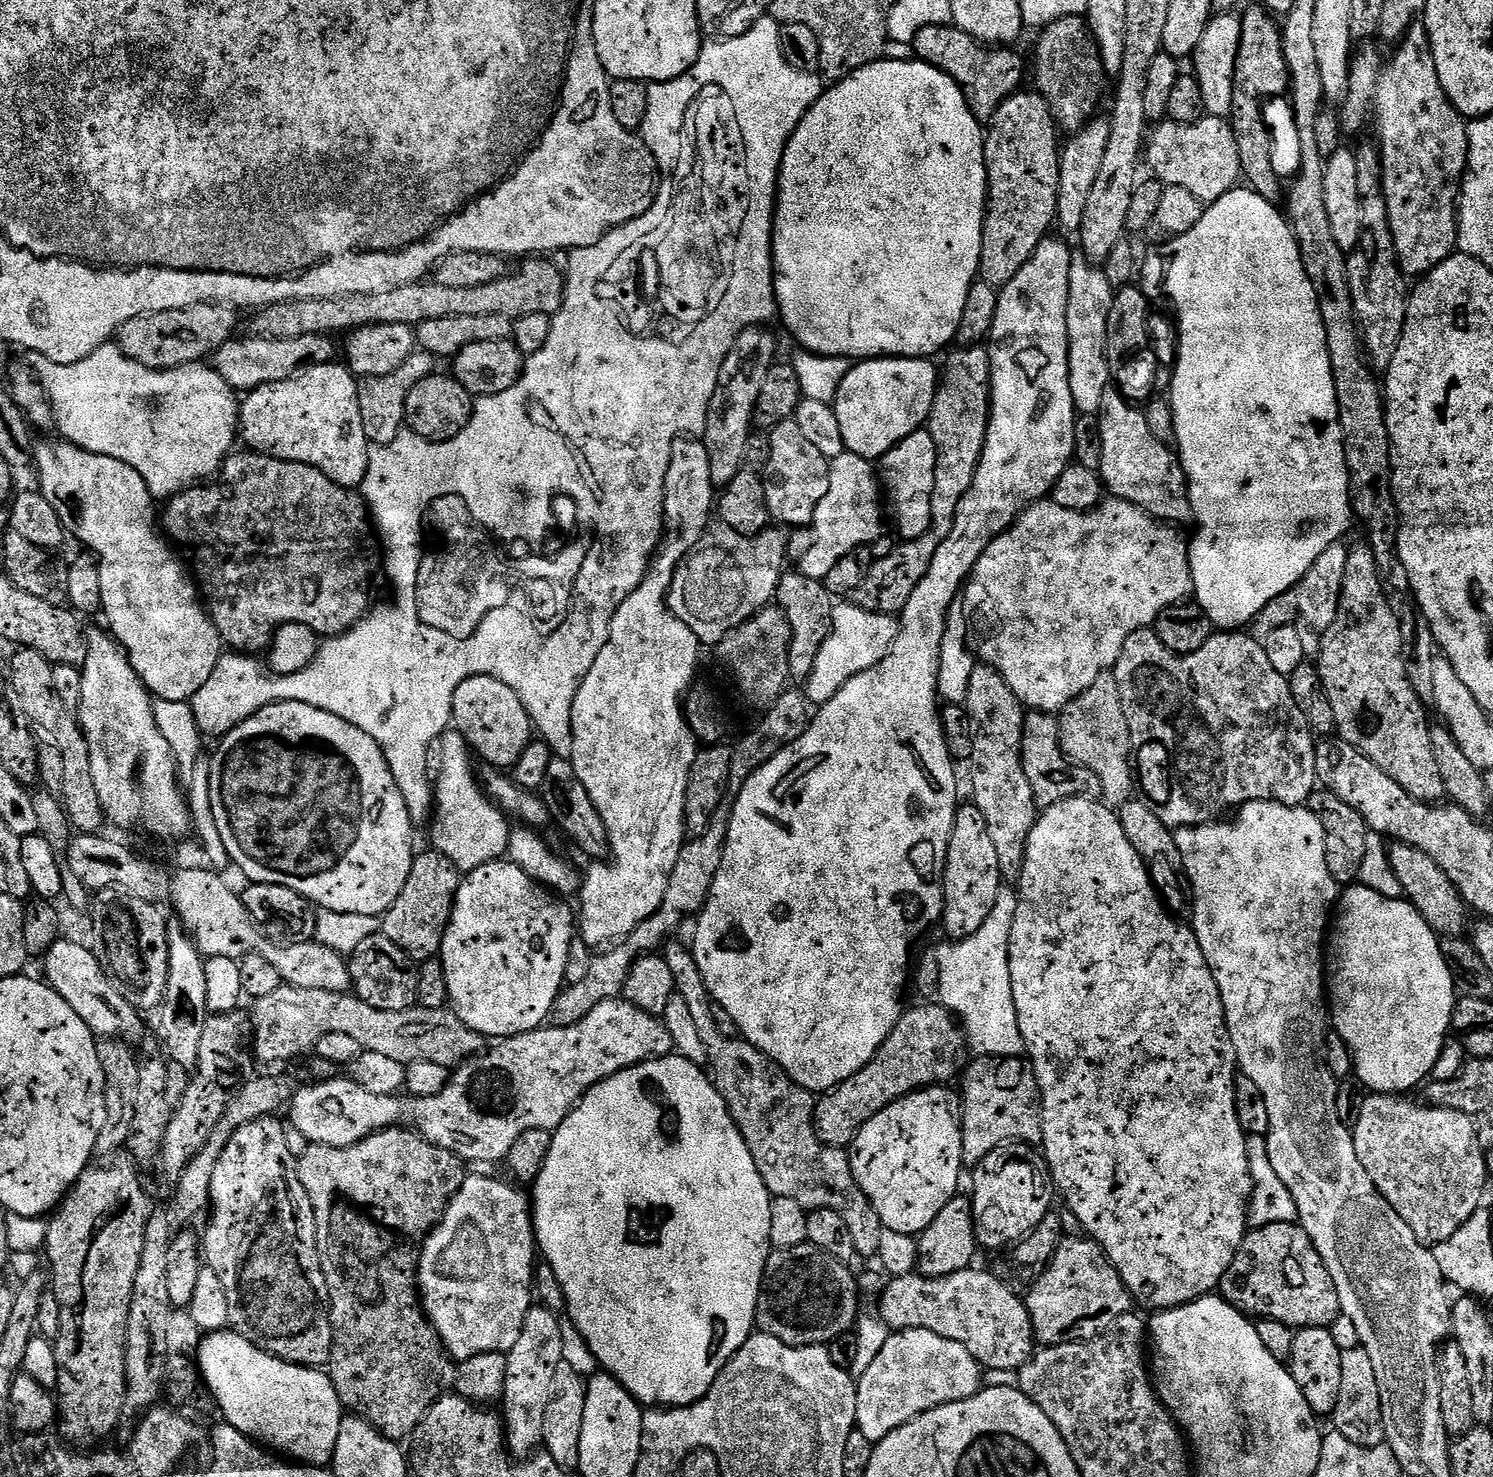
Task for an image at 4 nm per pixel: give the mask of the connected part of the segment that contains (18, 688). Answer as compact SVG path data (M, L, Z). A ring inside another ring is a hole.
M19 649L15 652L17 653L12 654L9 659L9 668L14 691L24 707L24 715L37 729L45 728L46 731L52 732L52 740L60 751L61 776L58 792L62 797L63 808L77 833L99 833L103 829L100 827L106 824L106 817L102 810L102 802L98 798L98 790L94 790L94 778L90 774L90 746L86 742L80 721L67 700L60 698L54 688L52 663L32 649Z

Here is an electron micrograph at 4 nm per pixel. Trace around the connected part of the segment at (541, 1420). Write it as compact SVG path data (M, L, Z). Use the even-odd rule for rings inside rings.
M534 1306L526 1314L526 1322L518 1342L506 1353L505 1390L502 1397L504 1412L502 1419L506 1429L506 1447L513 1457L527 1458L537 1451L544 1443L544 1427L546 1426L546 1406L550 1406L553 1398L554 1374L558 1374L558 1366L565 1363L564 1340L566 1333L560 1327L559 1315L543 1306Z

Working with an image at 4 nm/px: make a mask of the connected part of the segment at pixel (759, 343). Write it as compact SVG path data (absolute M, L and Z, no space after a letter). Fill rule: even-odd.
M760 326L747 328L736 340L734 360L740 365L727 373L726 379L716 388L714 398L710 402L710 410L706 418L706 430L702 437L706 446L706 454L710 454L711 482L717 488L728 485L745 469L746 444L754 433L753 420L759 395L762 391L767 372L774 365L776 356L776 340Z

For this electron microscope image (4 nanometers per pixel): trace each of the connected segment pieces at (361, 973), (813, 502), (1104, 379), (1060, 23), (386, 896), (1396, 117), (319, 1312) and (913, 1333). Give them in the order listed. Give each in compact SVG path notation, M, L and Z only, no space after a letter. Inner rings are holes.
M366 934L358 948L347 957L354 995L374 1010L406 1010L417 1007L418 978L417 961L411 960L402 949L394 946L390 938L382 934Z
M794 418L783 420L771 429L768 440L770 462L762 469L762 475L769 517L780 526L811 525L816 518L818 502L822 502L822 498L826 498L826 490L830 490L830 460L806 440Z
M1083 254L1077 255L1070 266L1070 294L1066 306L1068 327L1068 365L1070 394L1077 413L1096 414L1102 406L1102 394L1110 386L1113 369L1108 362L1108 319L1114 289L1107 281L1103 267L1094 265Z
M1067 16L1049 21L1044 28L1036 42L1034 86L1050 106L1057 127L1075 134L1097 115L1108 76L1085 17Z
M268 702L258 709L252 717L246 718L238 727L216 744L216 753L210 756L209 766L210 795L213 802L214 819L218 831L222 834L222 842L233 865L241 868L253 884L277 884L290 886L290 890L298 890L317 909L337 911L338 914L360 914L365 918L383 917L390 906L402 894L402 886L406 886L406 878L410 874L410 866L414 855L412 848L412 831L414 825L410 818L410 810L406 810L406 798L402 798L402 790L398 790L398 782L394 782L394 774L384 757L384 751L358 726L330 714L326 710L318 710L304 702Z
M1423 23L1413 24L1396 50L1385 64L1372 48L1364 48L1361 52L1359 49L1355 53L1350 65L1351 80L1346 100L1352 109L1348 112L1346 128L1347 131L1348 128L1352 132L1358 131L1360 123L1368 116L1367 108L1372 104L1372 116L1376 119L1375 139L1382 166L1380 181L1384 187L1386 214L1390 220L1390 234L1394 234L1400 271L1408 278L1423 278L1458 248L1456 222L1460 187L1464 185L1464 172L1468 169L1468 124L1450 102L1446 90L1442 90L1442 82L1438 82L1438 66L1434 66L1434 54L1428 45L1428 32Z
M271 1116L264 1117L260 1121L250 1122L244 1125L230 1138L229 1145L222 1153L222 1158L215 1167L214 1178L210 1181L209 1198L211 1200L212 1221L208 1224L208 1229L202 1232L202 1256L207 1267L218 1274L218 1279L222 1281L222 1287L226 1290L226 1300L230 1302L229 1325L233 1329L239 1330L249 1340L261 1345L265 1352L276 1356L280 1360L285 1360L291 1364L297 1364L303 1368L323 1369L328 1361L332 1359L332 1299L330 1289L324 1277L324 1271L320 1265L320 1255L316 1249L316 1215L314 1206L306 1194L306 1186L302 1186L300 1175L298 1174L298 1157L290 1154L290 1142L288 1141L288 1128L280 1121L280 1118Z
M930 1330L893 1331L892 1336L876 1352L876 1357L858 1376L856 1386L856 1428L866 1438L878 1442L894 1430L906 1426L914 1418L926 1414L943 1404L965 1400L979 1392L982 1387L980 1363L962 1346L962 1342L950 1342L950 1338L941 1338L939 1334L930 1334Z

